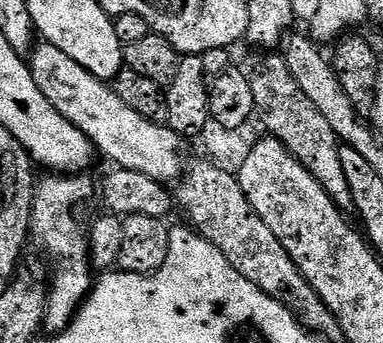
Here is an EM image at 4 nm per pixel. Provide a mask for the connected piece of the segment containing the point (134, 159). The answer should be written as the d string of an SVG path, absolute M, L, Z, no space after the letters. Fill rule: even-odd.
M42 41L29 56L28 66L36 85L40 85L40 93L94 142L99 156L107 155L123 171L139 171L167 185L183 174L184 163L182 167L182 155L178 152L184 143L183 136L176 134L169 125L140 117L136 109L120 101L109 82L88 73L88 69L72 61L68 53Z

